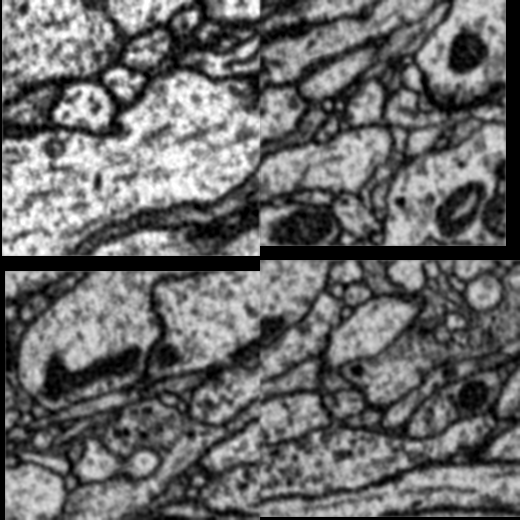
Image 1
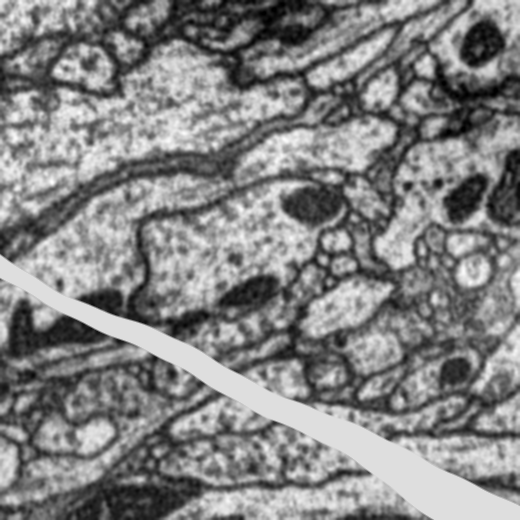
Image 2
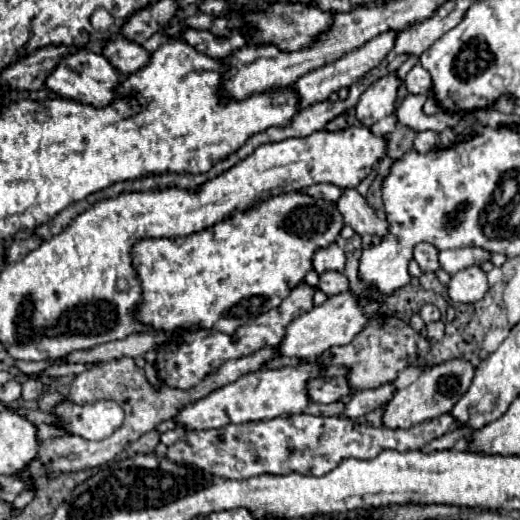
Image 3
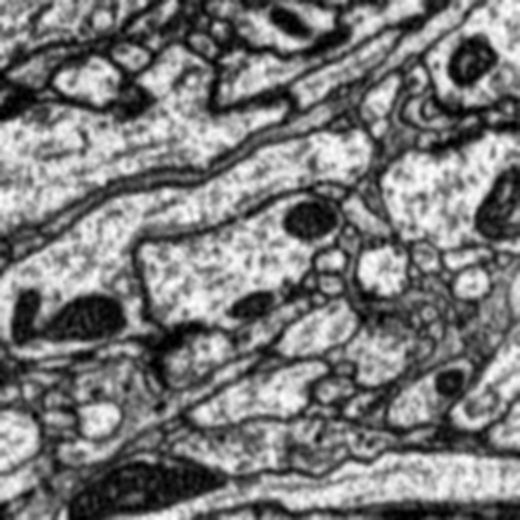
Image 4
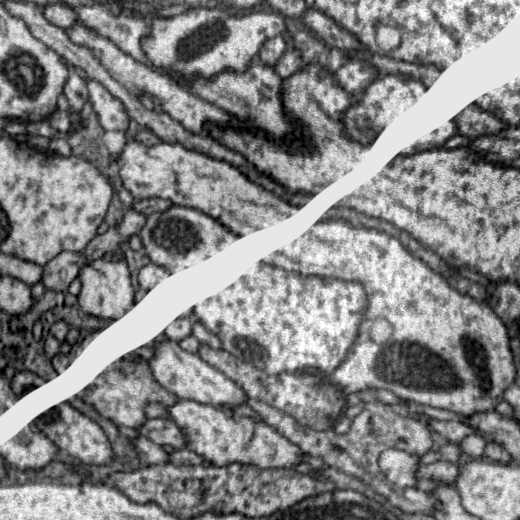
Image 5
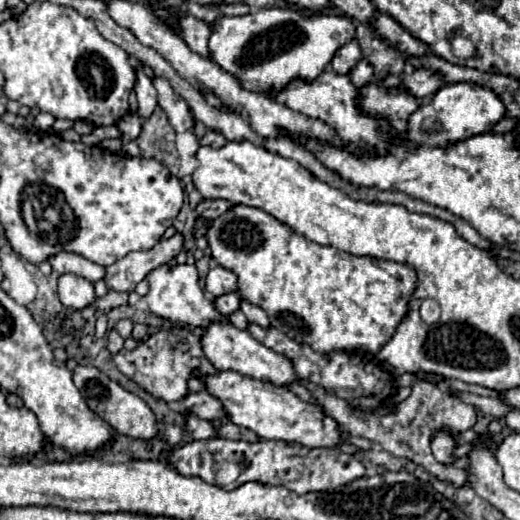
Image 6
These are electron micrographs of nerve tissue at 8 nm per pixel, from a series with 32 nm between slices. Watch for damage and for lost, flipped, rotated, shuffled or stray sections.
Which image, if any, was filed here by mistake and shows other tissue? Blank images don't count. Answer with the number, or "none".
none

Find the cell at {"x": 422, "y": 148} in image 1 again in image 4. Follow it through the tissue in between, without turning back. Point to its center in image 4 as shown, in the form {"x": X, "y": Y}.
{"x": 429, "y": 139}

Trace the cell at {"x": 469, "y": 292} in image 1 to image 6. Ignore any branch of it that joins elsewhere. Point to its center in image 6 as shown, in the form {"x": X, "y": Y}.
{"x": 74, "y": 293}

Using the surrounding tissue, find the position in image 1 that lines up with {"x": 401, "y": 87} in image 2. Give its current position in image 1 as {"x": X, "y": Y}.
{"x": 388, "y": 99}

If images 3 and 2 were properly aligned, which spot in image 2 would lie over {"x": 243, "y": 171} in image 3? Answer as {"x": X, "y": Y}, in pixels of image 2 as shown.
{"x": 253, "y": 153}

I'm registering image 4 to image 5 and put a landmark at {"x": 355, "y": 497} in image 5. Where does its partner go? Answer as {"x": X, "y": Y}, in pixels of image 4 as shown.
{"x": 140, "y": 455}

